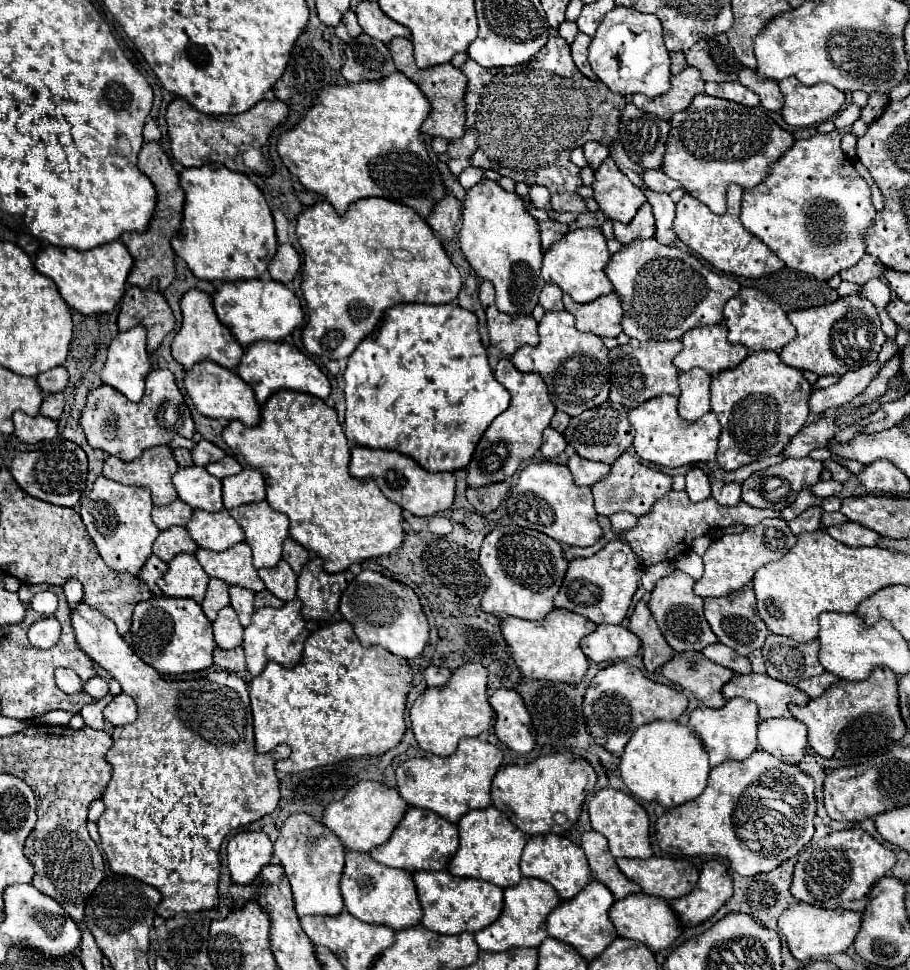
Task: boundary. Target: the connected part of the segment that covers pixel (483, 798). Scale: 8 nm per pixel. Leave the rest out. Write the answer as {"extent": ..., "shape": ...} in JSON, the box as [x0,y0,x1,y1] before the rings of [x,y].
{"extent":[396,738,502,822],"shape":[[[462,738],[458,750],[452,756],[412,758],[400,764],[396,770],[396,786],[400,796],[408,802],[408,806],[426,808],[438,812],[442,818],[450,822],[458,822],[468,810],[488,808],[492,804],[490,784],[500,764],[502,752],[498,746],[482,742],[478,738]]]}

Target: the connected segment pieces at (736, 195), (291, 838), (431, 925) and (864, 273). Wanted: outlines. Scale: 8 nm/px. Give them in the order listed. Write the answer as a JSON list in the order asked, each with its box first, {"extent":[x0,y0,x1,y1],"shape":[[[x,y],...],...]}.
[{"extent":[674,184,784,278],"shape":[[[738,184],[728,186],[728,210],[722,216],[712,214],[706,204],[702,204],[698,198],[694,198],[692,194],[686,192],[682,196],[682,200],[676,204],[674,232],[688,248],[692,248],[704,260],[708,260],[714,268],[718,268],[726,274],[760,278],[764,274],[780,270],[784,266],[784,262],[762,240],[758,240],[754,234],[750,234],[742,226],[742,222],[740,222],[742,192],[744,192],[744,188],[738,186]]]},{"extent":[274,814,346,916],"shape":[[[292,814],[284,822],[280,836],[274,842],[274,854],[280,858],[280,864],[284,866],[290,880],[298,916],[334,916],[344,910],[344,902],[340,896],[340,876],[344,872],[346,848],[330,828],[314,820],[310,814]]]},{"extent":[414,870,504,934],"shape":[[[422,870],[414,874],[418,898],[424,910],[422,926],[438,932],[438,934],[460,934],[460,932],[478,932],[490,926],[502,912],[504,906],[504,890],[496,888],[490,882],[470,880],[470,878],[456,878],[448,870],[430,872]]]},{"extent":[840,254,884,286],"shape":[[[864,254],[864,258],[862,258],[856,266],[840,272],[840,276],[842,276],[842,280],[846,280],[846,282],[854,282],[854,284],[860,284],[860,286],[862,286],[862,284],[866,284],[870,278],[882,276],[882,272],[884,272],[882,262],[880,262],[876,256],[872,256],[872,254]]]}]

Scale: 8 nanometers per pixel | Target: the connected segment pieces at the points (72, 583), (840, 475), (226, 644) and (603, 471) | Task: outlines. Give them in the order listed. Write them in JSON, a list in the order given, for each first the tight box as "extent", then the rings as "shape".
[{"extent":[62,580,82,610],"shape":[[[68,580],[68,584],[66,586],[62,586],[62,590],[64,590],[64,594],[66,594],[66,600],[68,600],[68,604],[70,604],[70,608],[74,610],[78,604],[80,604],[80,600],[82,600],[82,584],[78,584],[78,580]]]},{"extent":[824,460,850,482],"shape":[[[824,460],[824,468],[830,470],[832,478],[838,480],[838,482],[846,482],[846,478],[850,476],[850,472],[842,464],[838,464],[836,460]]]},{"extent":[212,606,244,650],"shape":[[[226,606],[218,612],[218,618],[212,622],[212,628],[214,628],[214,640],[220,648],[230,650],[230,648],[242,644],[244,628],[240,626],[238,616],[232,610],[232,606]]]},{"extent":[568,454,610,486],"shape":[[[574,454],[568,462],[568,468],[574,476],[574,482],[578,486],[592,486],[594,482],[598,482],[598,478],[604,478],[610,470],[608,464],[604,462],[592,462],[592,460],[586,460],[578,454]]]}]

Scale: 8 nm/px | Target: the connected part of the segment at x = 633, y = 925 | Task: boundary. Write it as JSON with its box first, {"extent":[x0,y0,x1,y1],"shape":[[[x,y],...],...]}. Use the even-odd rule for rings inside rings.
{"extent":[610,892,680,952],"shape":[[[644,892],[616,900],[610,908],[610,920],[614,922],[618,936],[638,940],[638,942],[646,944],[652,952],[660,952],[660,950],[668,948],[680,936],[680,922],[678,922],[678,916],[674,914],[672,906],[666,900],[662,900],[660,896],[648,896]]]}

